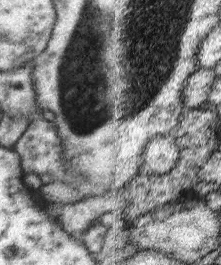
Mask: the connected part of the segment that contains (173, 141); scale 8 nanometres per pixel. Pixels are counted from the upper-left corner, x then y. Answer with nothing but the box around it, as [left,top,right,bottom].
[146,133,182,175]

